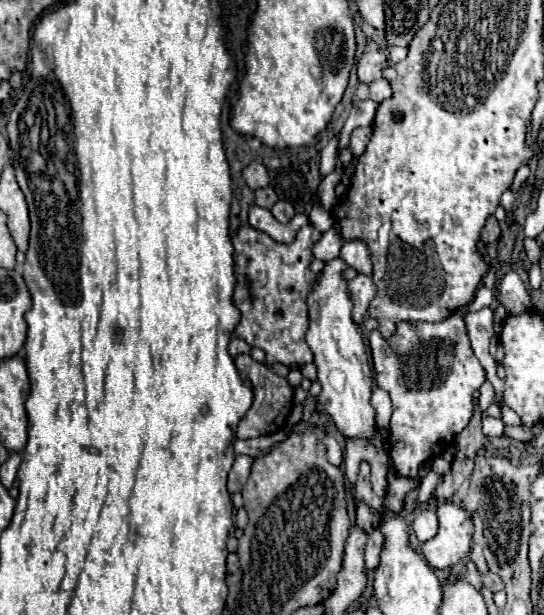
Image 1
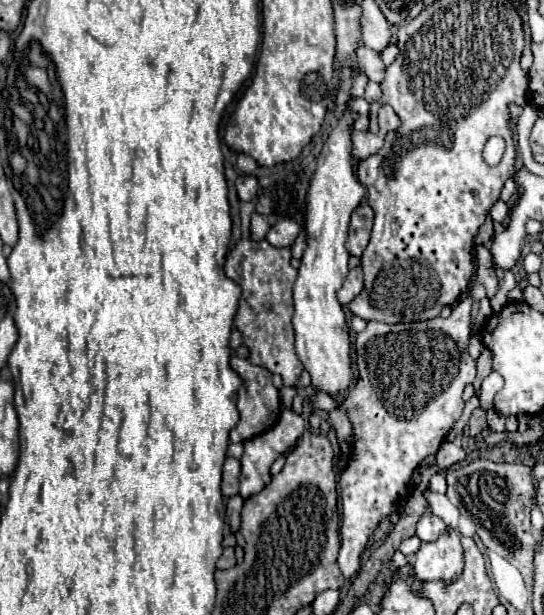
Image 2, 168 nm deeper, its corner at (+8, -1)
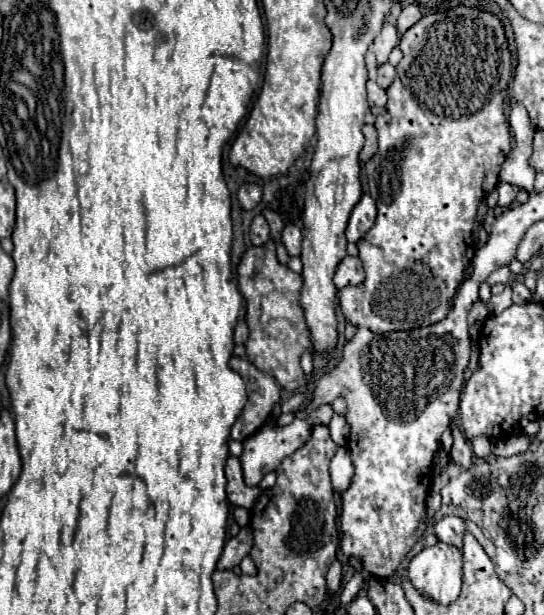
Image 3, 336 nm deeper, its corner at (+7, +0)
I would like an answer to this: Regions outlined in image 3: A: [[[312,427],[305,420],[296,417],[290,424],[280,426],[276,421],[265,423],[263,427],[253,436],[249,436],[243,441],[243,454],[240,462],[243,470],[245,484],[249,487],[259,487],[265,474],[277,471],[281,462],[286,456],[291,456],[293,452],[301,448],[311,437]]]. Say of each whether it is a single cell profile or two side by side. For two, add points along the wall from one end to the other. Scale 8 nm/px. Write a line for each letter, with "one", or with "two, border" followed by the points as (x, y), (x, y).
A: one

